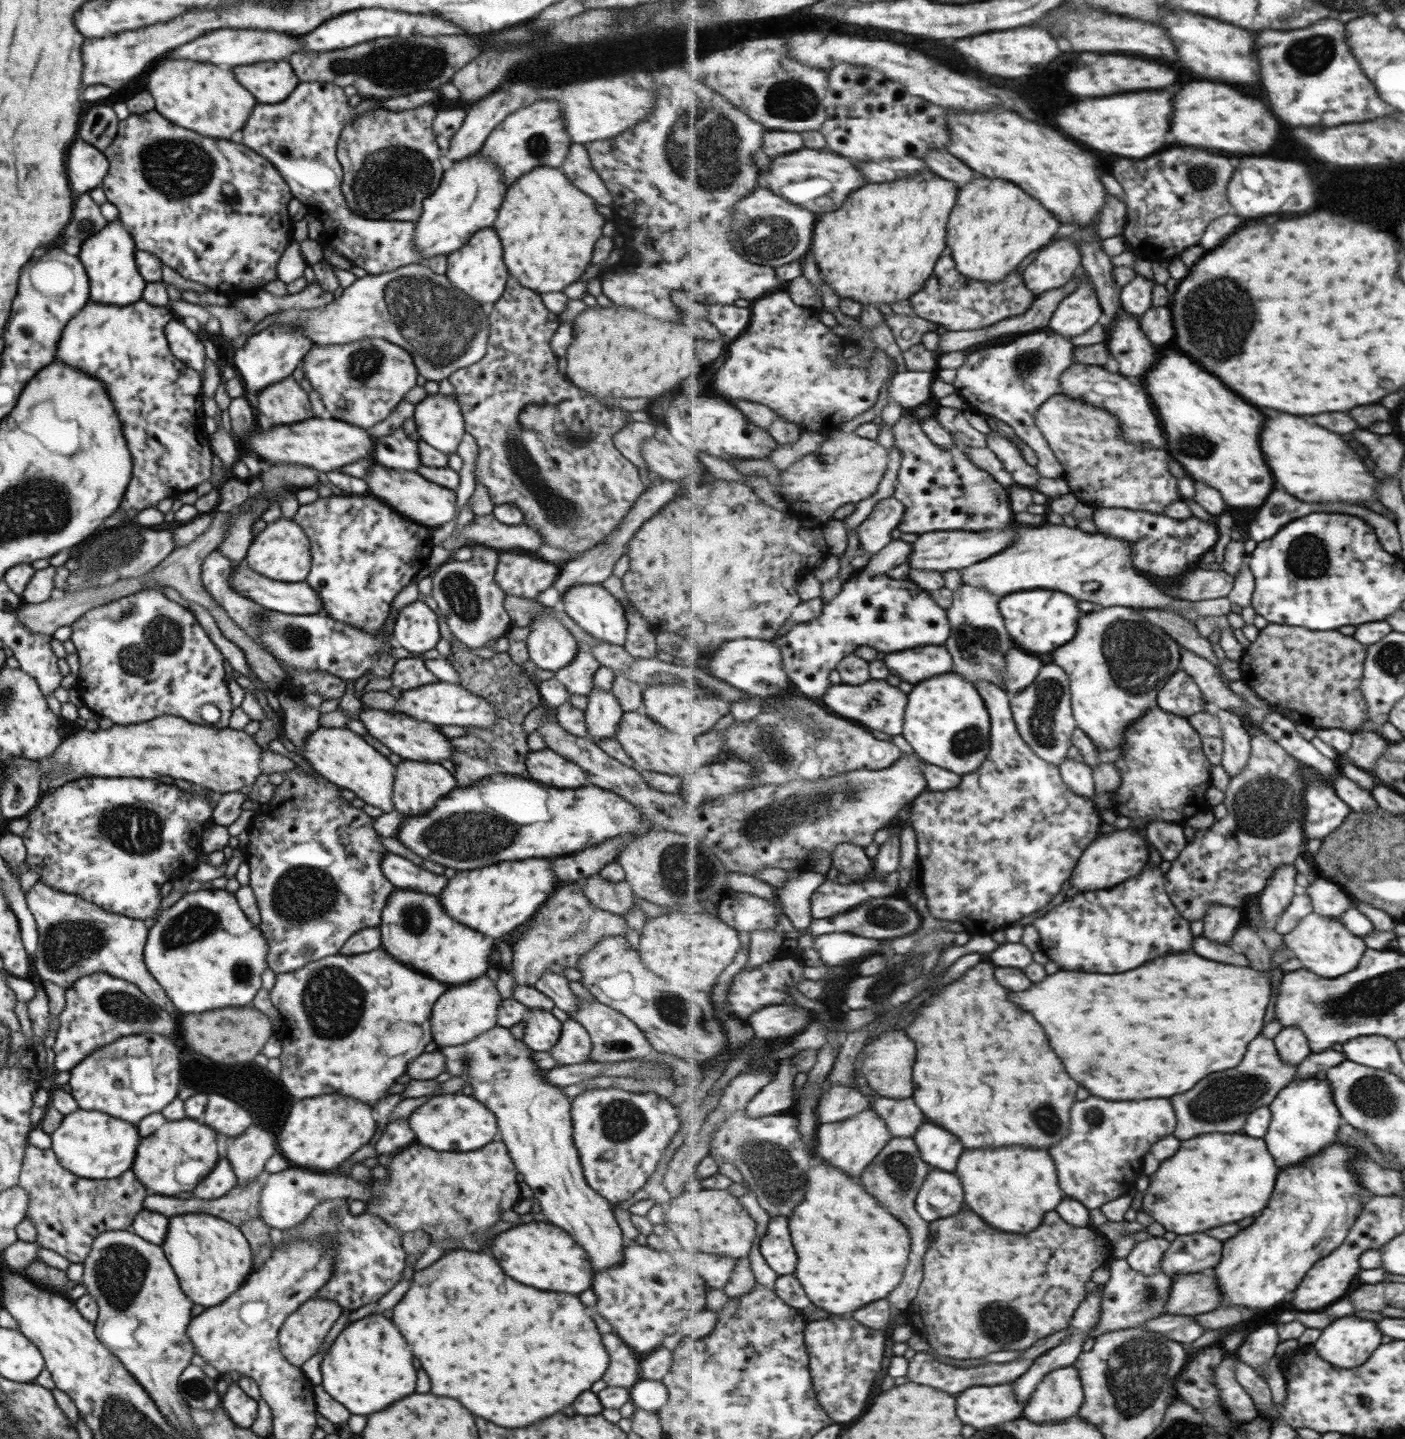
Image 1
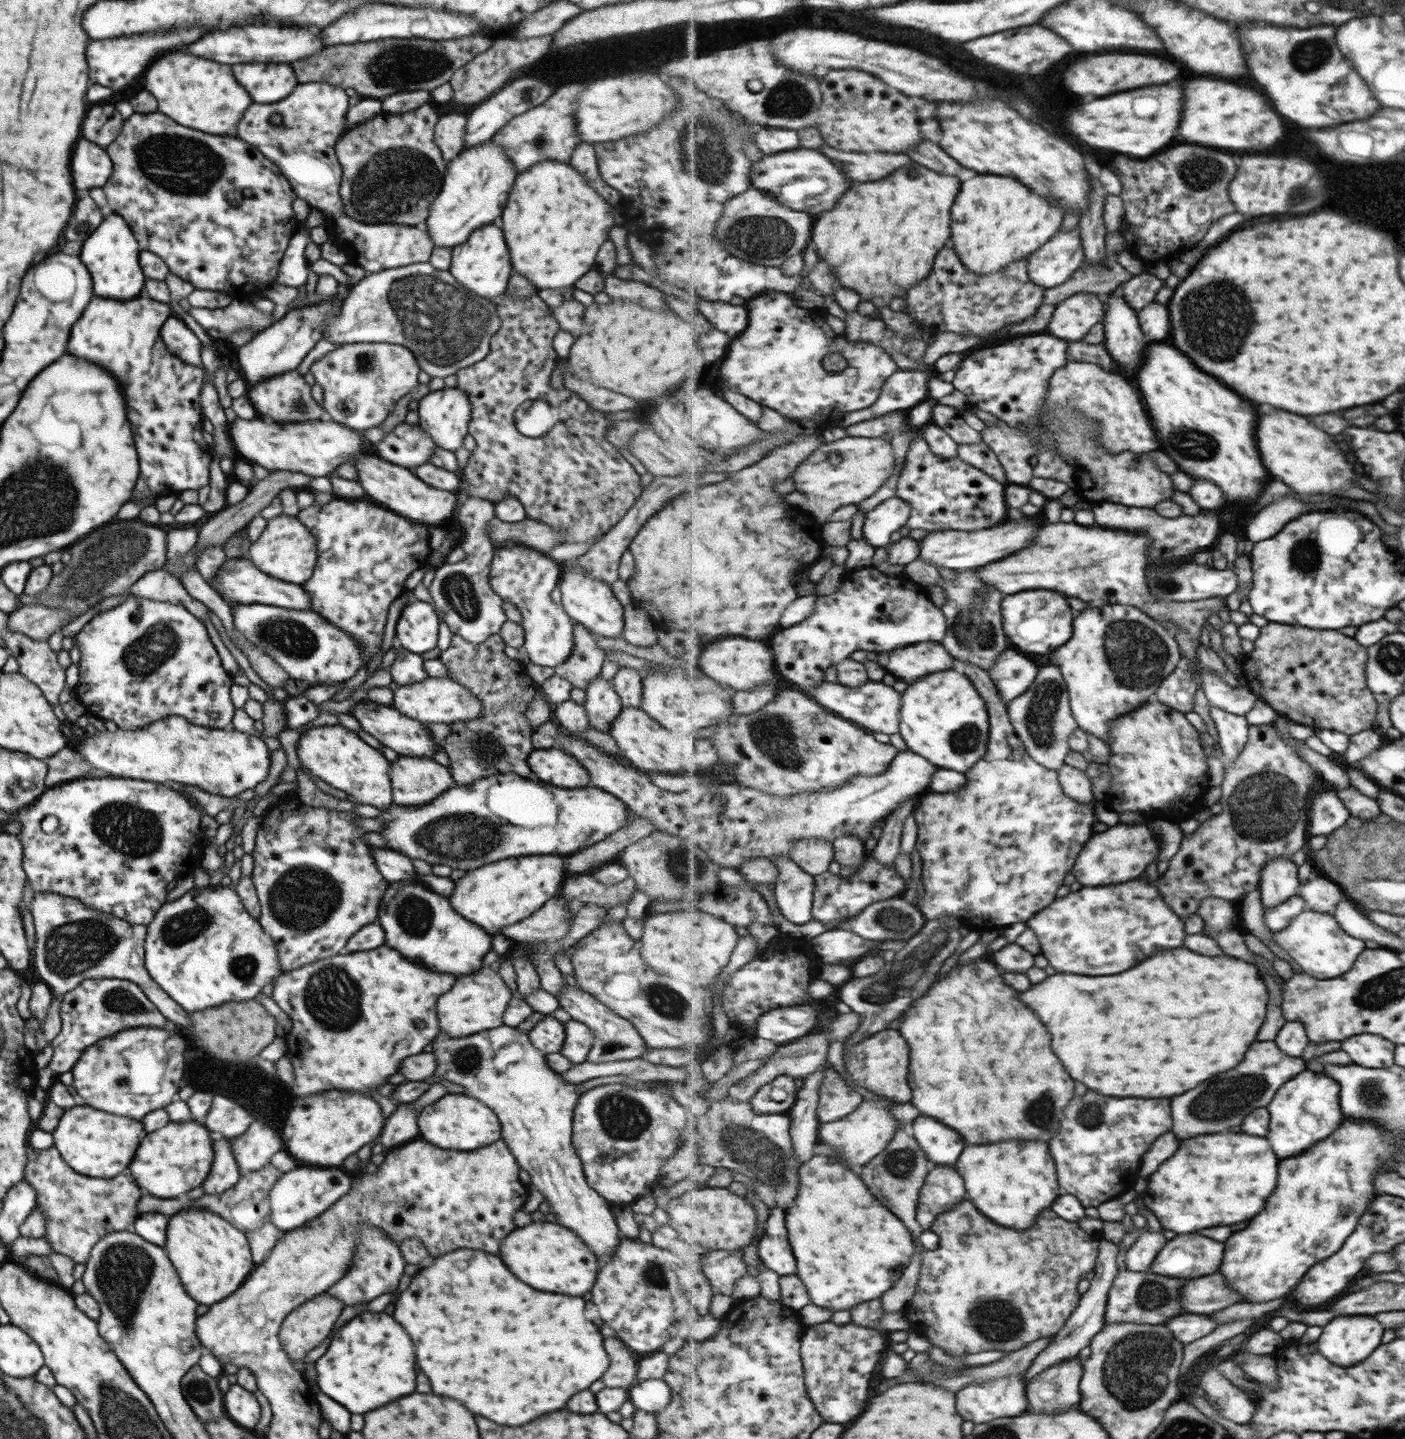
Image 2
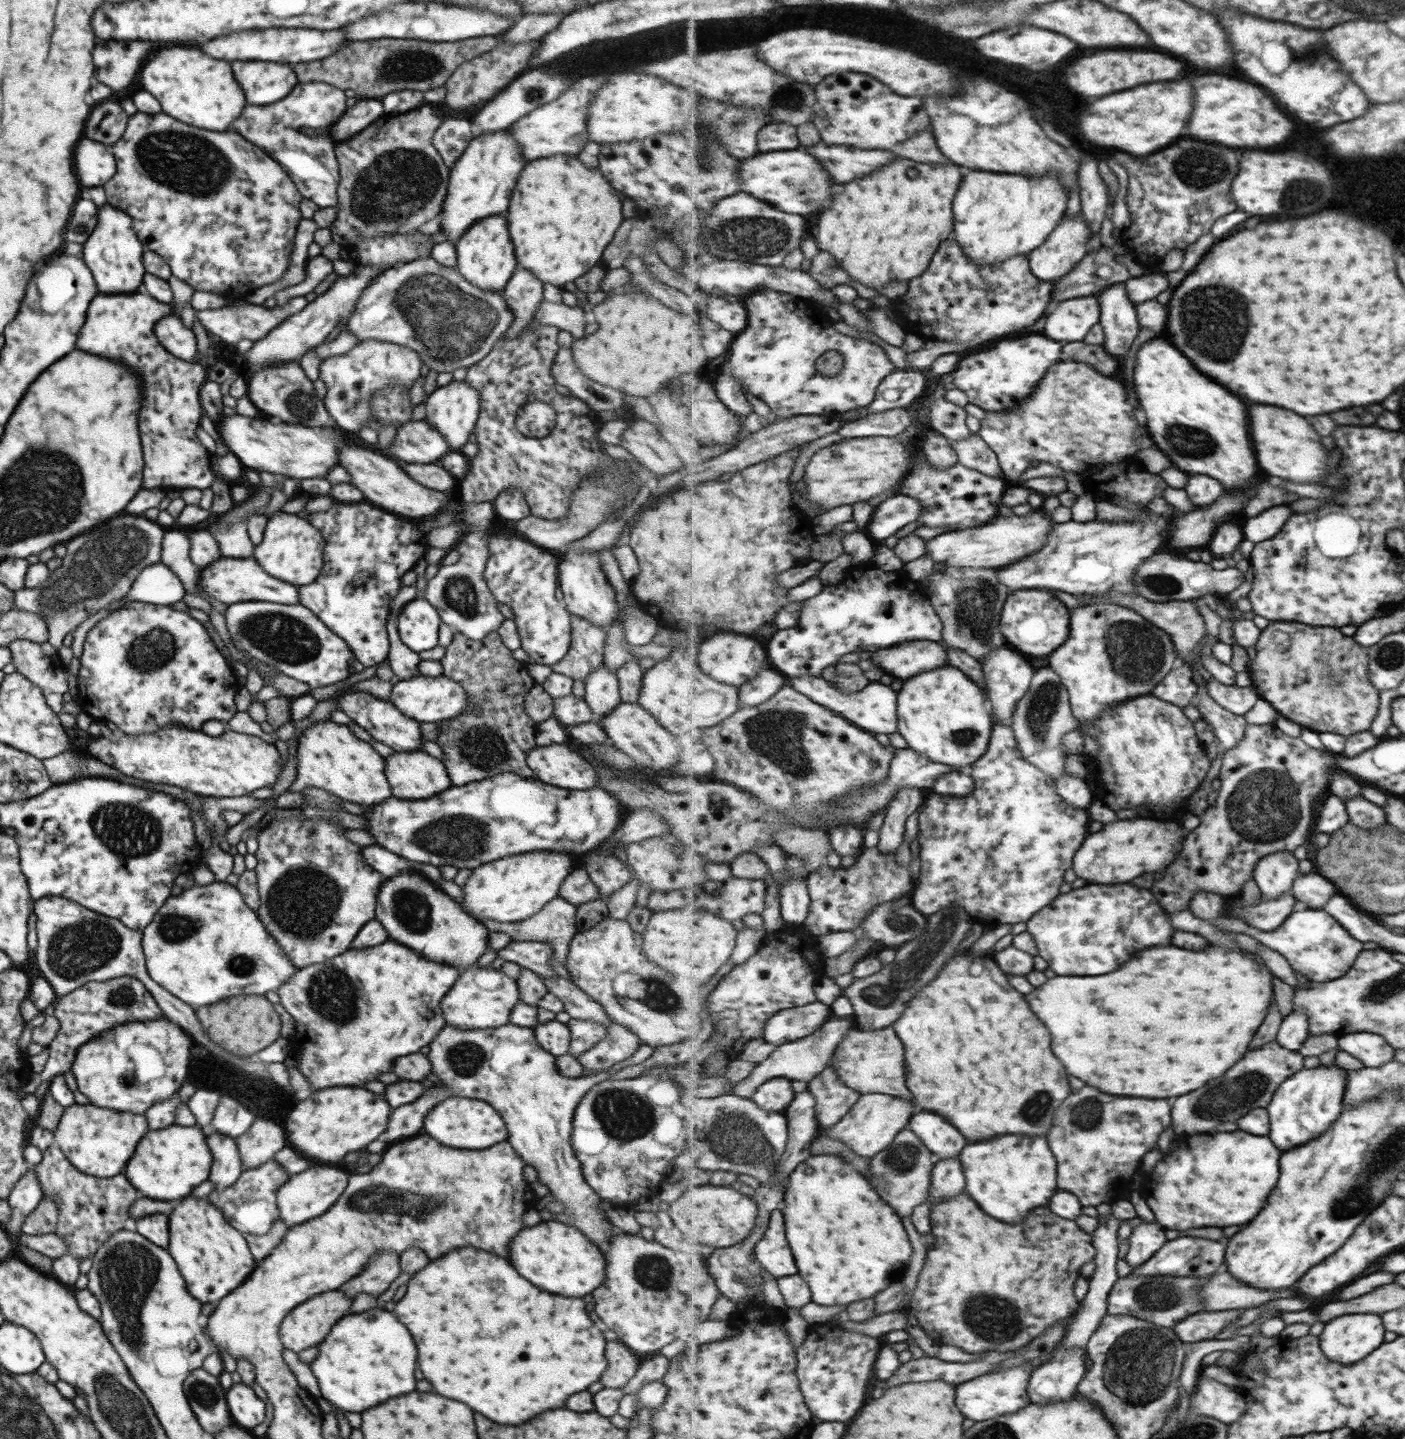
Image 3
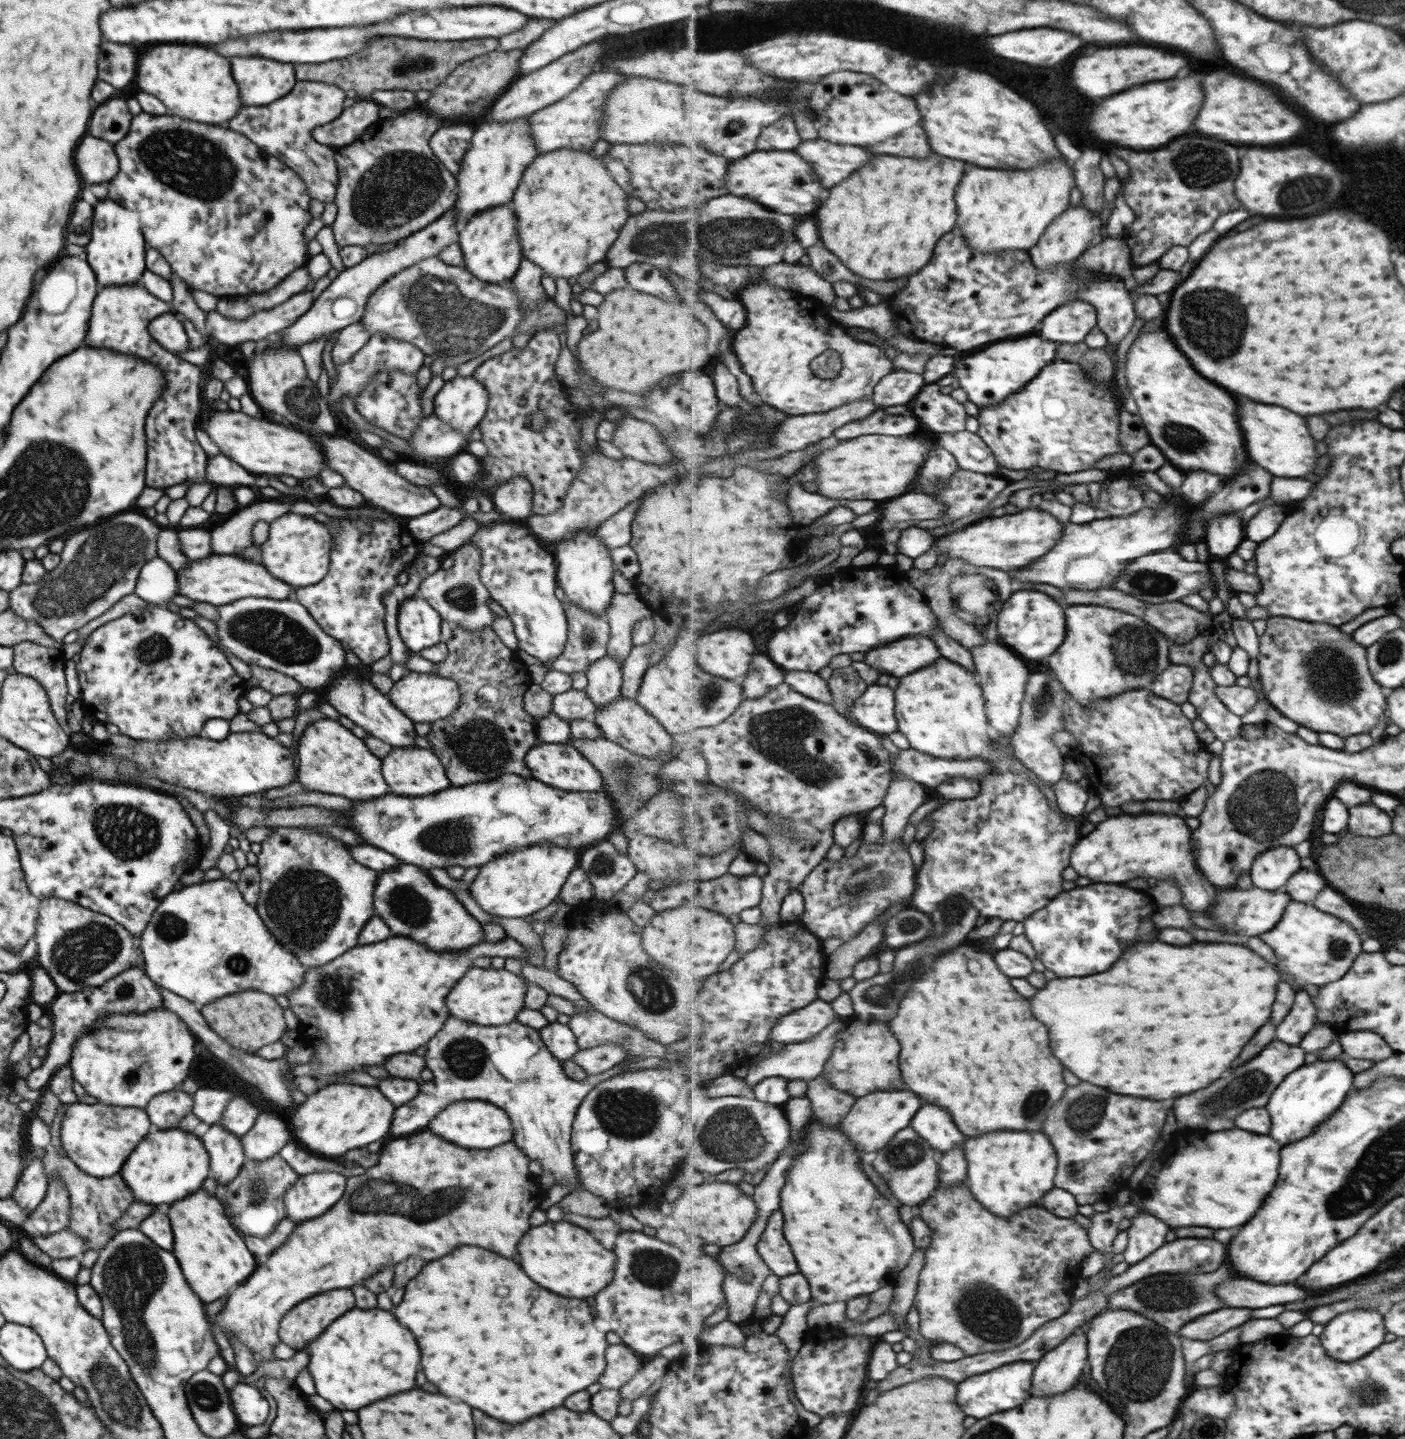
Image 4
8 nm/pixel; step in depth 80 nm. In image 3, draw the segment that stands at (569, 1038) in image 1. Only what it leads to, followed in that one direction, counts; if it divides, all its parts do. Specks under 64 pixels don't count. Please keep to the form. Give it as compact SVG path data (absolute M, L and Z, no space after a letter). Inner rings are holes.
M569 1019L566 1022L570 1032L568 1054L577 1058L606 1036L606 1026L583 1019Z

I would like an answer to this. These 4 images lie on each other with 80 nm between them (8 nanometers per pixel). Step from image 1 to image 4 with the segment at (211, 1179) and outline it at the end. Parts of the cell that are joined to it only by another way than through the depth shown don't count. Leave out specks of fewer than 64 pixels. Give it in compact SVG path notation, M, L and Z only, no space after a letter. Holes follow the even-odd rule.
M213 1123L200 1140L203 1148L207 1151L208 1168L212 1177L226 1185L235 1178L238 1170L247 1160L239 1137L233 1136L217 1123Z

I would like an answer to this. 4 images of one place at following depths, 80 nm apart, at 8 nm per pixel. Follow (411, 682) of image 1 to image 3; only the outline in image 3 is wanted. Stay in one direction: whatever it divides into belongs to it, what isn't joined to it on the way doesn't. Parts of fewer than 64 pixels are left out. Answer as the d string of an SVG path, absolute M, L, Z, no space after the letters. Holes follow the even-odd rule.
M389 604L389 614L386 618L386 633L388 636L388 656L386 659L398 680L409 680L413 676L419 676L417 664L419 664L420 659L417 653L409 651L400 641L396 621L394 621L397 616L397 613L391 613Z

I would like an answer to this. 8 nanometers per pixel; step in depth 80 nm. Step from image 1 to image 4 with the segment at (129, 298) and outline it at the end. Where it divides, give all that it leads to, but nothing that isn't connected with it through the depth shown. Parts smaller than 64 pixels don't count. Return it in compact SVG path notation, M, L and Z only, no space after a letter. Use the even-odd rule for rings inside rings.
M107 197L93 202L92 208L90 240L84 250L87 264L94 272L96 281L103 287L137 283L141 273L146 269L144 265L146 246L139 230L139 215L121 208Z

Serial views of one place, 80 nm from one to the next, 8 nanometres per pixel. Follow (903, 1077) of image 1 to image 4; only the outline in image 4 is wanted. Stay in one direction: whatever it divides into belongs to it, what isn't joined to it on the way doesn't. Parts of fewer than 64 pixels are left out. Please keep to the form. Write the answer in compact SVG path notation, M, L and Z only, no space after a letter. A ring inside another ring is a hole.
M852 1017L841 1032L836 1034L835 1050L831 1053L822 1074L839 1090L857 1097L870 1095L877 1091L903 1090L902 1070L899 1068L901 1044L889 1030L890 1026L879 1021L865 1022Z

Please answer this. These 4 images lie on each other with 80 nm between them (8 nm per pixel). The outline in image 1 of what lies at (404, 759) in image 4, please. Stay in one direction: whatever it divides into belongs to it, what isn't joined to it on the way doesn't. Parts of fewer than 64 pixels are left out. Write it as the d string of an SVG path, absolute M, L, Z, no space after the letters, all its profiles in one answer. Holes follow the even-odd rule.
M403 760L395 766L393 776L392 803L394 809L403 816L419 816L434 807L443 796L457 787L454 776L439 764L421 764Z

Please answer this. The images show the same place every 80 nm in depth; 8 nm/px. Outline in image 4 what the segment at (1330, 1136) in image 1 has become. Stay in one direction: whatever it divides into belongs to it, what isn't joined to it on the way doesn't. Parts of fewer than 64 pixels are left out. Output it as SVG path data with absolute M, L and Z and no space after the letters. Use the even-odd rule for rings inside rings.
M1343 1057L1335 1060L1319 1058L1314 1063L1305 1063L1297 1071L1286 1076L1271 1095L1270 1102L1266 1106L1274 1120L1271 1136L1275 1136L1275 1140L1279 1140L1281 1144L1313 1136L1319 1124L1324 1123L1342 1106L1352 1090L1353 1082L1354 1073Z

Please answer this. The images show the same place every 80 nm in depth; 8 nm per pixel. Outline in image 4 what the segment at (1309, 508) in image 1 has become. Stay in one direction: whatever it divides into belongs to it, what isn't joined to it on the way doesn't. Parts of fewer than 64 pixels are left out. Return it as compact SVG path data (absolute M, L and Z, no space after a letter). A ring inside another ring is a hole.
M1277 504L1277 506L1269 505L1267 508L1263 508L1259 514L1256 514L1248 522L1245 538L1256 543L1269 540L1279 530L1279 526L1283 524L1283 520L1287 518L1287 514L1285 514L1283 508L1288 507Z

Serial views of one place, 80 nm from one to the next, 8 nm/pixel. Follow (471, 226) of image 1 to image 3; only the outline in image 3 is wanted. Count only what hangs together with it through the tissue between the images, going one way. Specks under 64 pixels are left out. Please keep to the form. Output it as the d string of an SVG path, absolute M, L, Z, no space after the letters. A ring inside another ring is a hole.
M507 129L474 136L463 149L461 156L449 170L447 195L436 219L443 242L455 243L463 232L479 219L506 212L509 196L519 179L526 160L522 157L516 140Z

